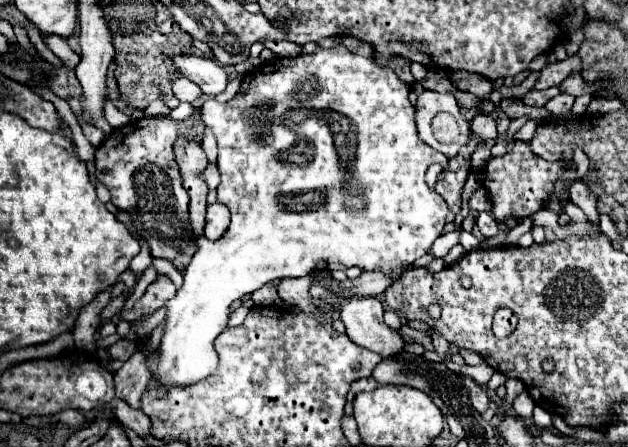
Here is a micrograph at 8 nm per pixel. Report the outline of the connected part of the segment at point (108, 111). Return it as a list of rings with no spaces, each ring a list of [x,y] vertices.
[[[108,92],[104,94],[104,116],[106,116],[106,120],[108,120],[108,124],[110,124],[112,128],[120,128],[120,126],[132,122],[130,116],[124,116],[120,110],[116,110],[116,108],[112,106],[112,102],[108,100]]]

